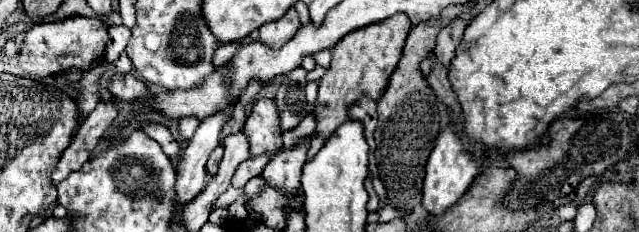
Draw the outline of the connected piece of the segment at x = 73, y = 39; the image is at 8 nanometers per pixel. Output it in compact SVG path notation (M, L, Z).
M66 17L64 21L36 23L24 35L24 41L18 51L18 63L28 75L38 79L66 73L70 69L88 71L98 59L104 59L106 43L108 43L108 31L98 19Z

